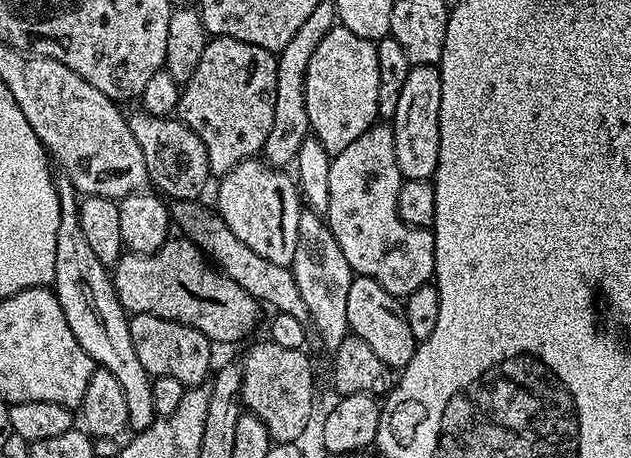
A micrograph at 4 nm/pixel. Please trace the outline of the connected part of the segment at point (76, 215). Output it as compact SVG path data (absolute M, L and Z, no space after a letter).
M63 175L57 176L54 184L58 195L60 222L54 247L52 285L58 303L62 307L62 315L66 319L66 323L70 323L70 331L74 331L74 339L78 339L78 343L82 343L82 351L86 351L86 355L90 355L90 359L95 361L99 368L110 371L110 375L114 375L118 379L118 383L122 383L122 395L126 395L128 429L139 431L150 428L152 422L157 419L154 411L154 391L152 390L153 376L146 371L146 367L142 367L142 362L138 360L138 355L134 351L134 343L130 339L130 327L128 326L129 314L125 313L122 303L118 299L116 285L112 282L109 266L102 264L98 255L94 255L94 250L90 248L88 240L84 236L80 226L80 201L75 187L70 183L70 179Z

